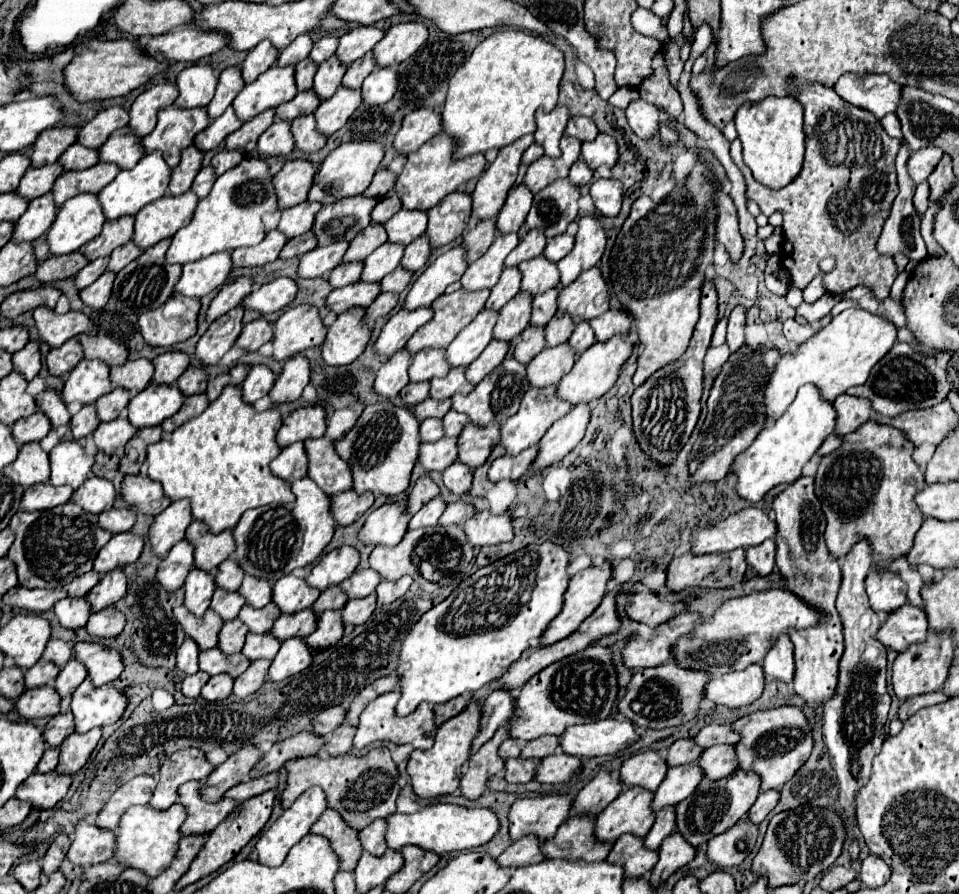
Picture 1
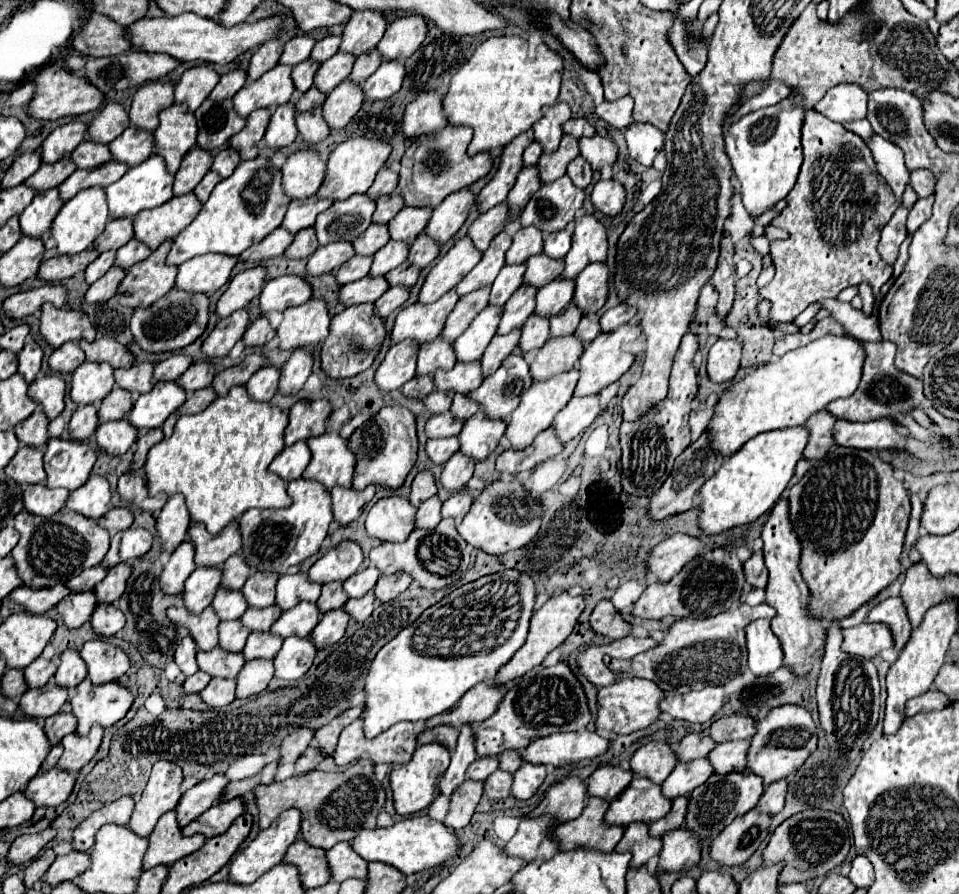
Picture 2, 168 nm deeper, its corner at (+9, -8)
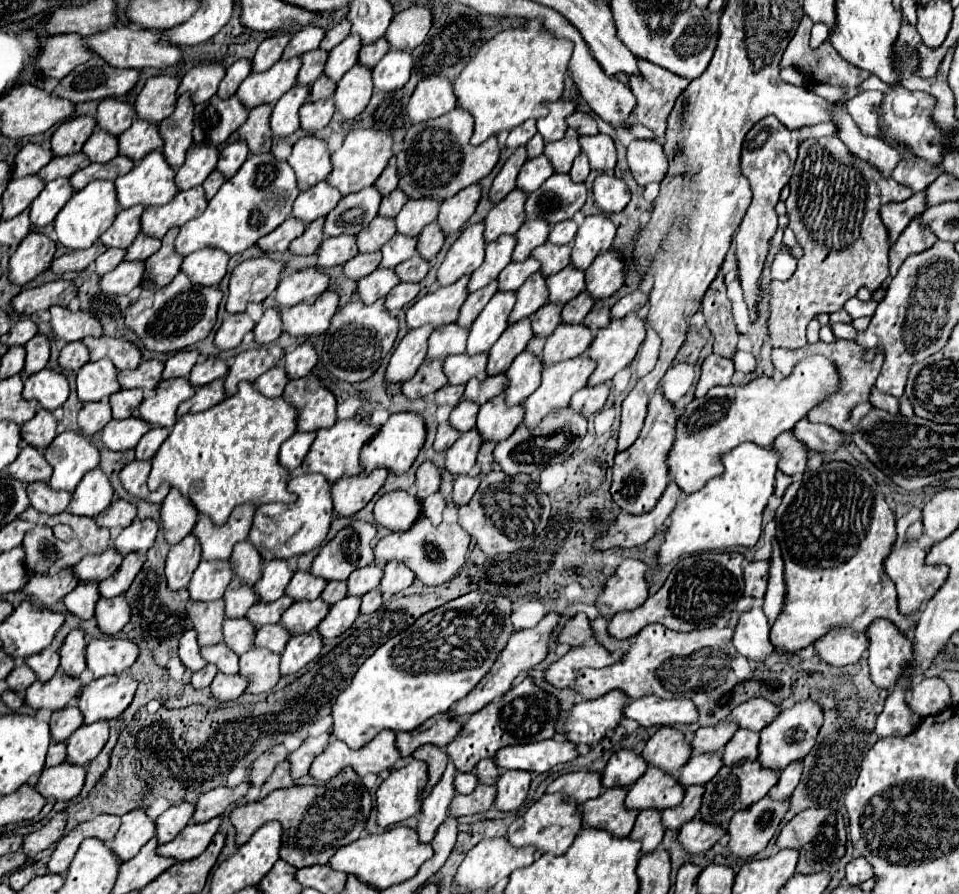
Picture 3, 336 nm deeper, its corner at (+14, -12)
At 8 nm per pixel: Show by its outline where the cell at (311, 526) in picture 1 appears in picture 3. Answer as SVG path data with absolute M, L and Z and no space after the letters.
M302 474L298 478L290 478L288 488L290 488L290 492L294 492L298 496L296 502L292 502L292 504L272 502L272 504L262 504L256 510L248 540L260 550L264 560L274 560L278 556L280 546L284 546L284 544L286 544L286 558L300 556L300 554L320 546L330 530L330 522L332 522L330 482L320 474Z

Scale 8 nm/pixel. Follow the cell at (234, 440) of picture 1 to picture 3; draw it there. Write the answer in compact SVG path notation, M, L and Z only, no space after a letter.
M240 382L240 390L234 396L228 396L204 412L186 414L174 424L168 440L160 446L152 460L148 488L156 490L162 482L170 482L170 486L178 488L194 502L200 514L210 516L216 524L224 524L230 512L244 502L252 502L256 506L268 502L294 502L294 494L286 488L290 472L280 466L278 452L282 442L296 432L296 418L298 410L284 398L266 398L256 390L254 382Z

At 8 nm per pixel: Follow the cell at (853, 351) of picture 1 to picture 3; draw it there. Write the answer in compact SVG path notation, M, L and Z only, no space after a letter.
M810 356L794 368L790 378L782 378L778 384L772 378L760 376L744 386L716 386L704 398L694 398L676 422L676 438L666 456L670 482L676 482L684 494L696 492L720 474L722 452L730 452L744 442L754 442L762 448L770 446L778 434L792 430L814 404L834 394L836 386L838 374L830 360Z

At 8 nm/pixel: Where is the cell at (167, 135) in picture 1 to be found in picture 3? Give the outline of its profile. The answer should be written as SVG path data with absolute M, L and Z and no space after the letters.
M190 94L178 98L176 110L172 116L158 124L162 140L164 140L164 156L170 166L180 168L186 158L186 150L192 146L192 130L194 130L194 102Z

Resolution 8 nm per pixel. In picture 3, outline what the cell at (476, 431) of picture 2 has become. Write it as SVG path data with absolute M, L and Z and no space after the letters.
M498 394L480 406L476 428L484 440L506 440L514 428L524 420L524 406L508 406L506 394Z

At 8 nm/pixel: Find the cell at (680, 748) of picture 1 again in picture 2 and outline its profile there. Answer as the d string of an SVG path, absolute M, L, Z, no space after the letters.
M703 732L699 734L687 734L679 744L677 744L677 760L679 762L691 762L697 758L705 758L711 750L715 748L715 742L711 742L711 738Z

